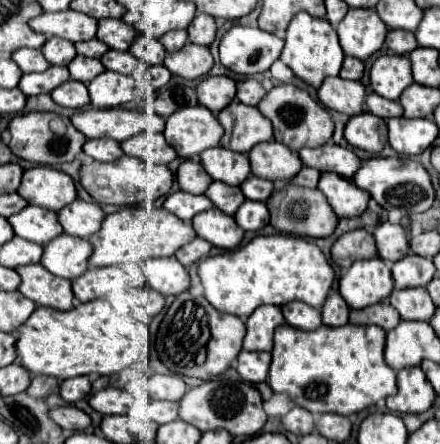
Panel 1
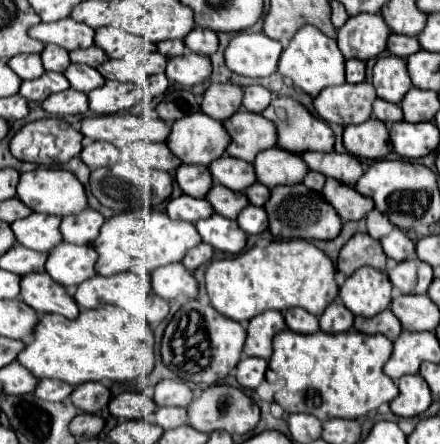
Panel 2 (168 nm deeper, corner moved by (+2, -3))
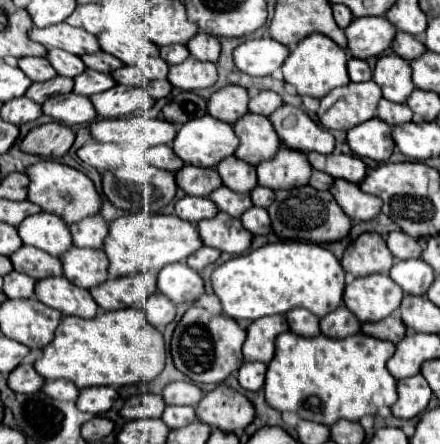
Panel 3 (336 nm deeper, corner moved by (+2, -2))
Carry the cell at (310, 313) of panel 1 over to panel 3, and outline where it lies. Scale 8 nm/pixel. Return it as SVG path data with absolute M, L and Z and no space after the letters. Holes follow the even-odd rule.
M294 308L294 310L290 310L290 312L286 314L286 318L288 318L288 324L290 324L290 330L296 332L298 336L308 336L308 338L312 338L312 336L318 336L318 334L320 334L318 318L316 318L312 312L304 310L304 308Z

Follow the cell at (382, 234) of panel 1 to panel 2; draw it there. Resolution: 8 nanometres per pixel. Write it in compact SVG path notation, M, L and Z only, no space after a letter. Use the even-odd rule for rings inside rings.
M394 227L386 237L382 237L380 245L382 245L386 257L390 257L398 263L414 257L414 241L408 235L404 235L398 227Z

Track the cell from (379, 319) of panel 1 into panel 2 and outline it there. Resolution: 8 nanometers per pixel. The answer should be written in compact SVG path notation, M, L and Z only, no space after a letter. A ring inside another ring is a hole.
M382 311L370 319L366 317L356 317L354 319L354 329L360 331L360 333L368 333L368 335L374 335L374 333L382 333L386 335L390 341L394 341L400 333L402 333L402 325L400 321L392 315L392 311Z

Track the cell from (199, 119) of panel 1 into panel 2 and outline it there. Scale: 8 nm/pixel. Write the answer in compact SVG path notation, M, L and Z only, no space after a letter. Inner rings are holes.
M202 111L176 121L166 139L168 149L182 163L198 165L210 165L214 159L222 157L228 143L230 135L224 125Z

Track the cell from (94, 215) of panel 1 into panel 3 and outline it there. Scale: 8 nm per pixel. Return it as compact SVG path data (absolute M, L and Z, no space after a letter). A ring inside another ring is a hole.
M100 214L88 216L72 224L70 232L74 238L74 246L103 250L104 238L108 236L108 222Z

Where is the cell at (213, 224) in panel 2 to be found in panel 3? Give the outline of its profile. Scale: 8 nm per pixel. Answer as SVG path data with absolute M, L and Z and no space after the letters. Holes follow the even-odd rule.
M218 212L210 220L200 220L198 232L206 246L228 254L242 254L252 242L252 234L242 226L242 222L224 212Z

